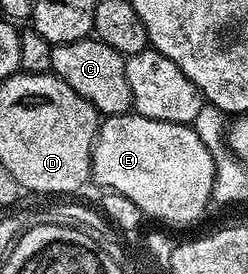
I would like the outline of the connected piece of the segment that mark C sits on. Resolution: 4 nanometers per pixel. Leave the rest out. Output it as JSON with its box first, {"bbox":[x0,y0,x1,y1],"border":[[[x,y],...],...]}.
{"bbox":[50,35,132,117],"border":[[[89,35],[80,41],[71,41],[61,45],[53,45],[50,55],[52,73],[66,87],[70,87],[86,103],[90,103],[97,113],[104,117],[117,117],[132,109],[130,83],[126,80],[126,59],[114,47],[106,47],[106,43]]]}

